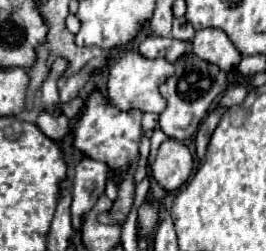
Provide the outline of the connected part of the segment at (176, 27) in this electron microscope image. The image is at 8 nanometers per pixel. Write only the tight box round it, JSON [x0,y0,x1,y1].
[171,17,195,43]

